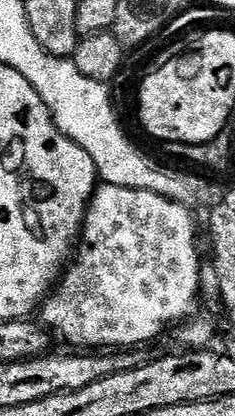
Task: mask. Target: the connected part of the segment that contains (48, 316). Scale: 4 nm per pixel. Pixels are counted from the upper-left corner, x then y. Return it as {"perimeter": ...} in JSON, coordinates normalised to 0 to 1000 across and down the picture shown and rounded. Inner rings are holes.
{"perimeter":[[[434,440],[404,450],[400,471],[383,478],[383,498],[366,507],[366,526],[349,536],[340,582],[323,594],[323,611],[281,647],[264,668],[247,673],[226,700],[196,712],[170,738],[170,776],[234,808],[285,815],[315,839],[570,839],[583,825],[621,825],[655,815],[719,776],[770,779],[830,755],[826,736],[851,728],[855,651],[868,644],[860,613],[843,606],[843,546],[826,538],[826,517],[787,488],[753,488],[745,478],[698,474],[681,464],[647,464],[613,454],[545,454],[528,445]]]}

